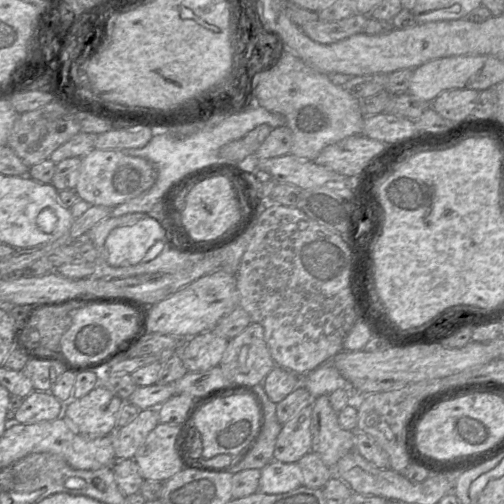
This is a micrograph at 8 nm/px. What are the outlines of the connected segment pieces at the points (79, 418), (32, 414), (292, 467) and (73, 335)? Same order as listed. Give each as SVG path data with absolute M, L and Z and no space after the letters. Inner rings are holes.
M98 384L87 395L70 403L64 421L74 433L88 438L110 435L117 428L117 414L123 402L105 386Z
M33 390L15 414L19 424L33 424L40 421L57 419L60 413L60 401L50 391Z
M272 459L261 469L258 491L282 494L303 486L303 474L297 462L284 463Z
M88 305L77 308L69 329L60 340L57 355L70 366L78 368L83 365L97 363L136 329L136 311L124 305Z

